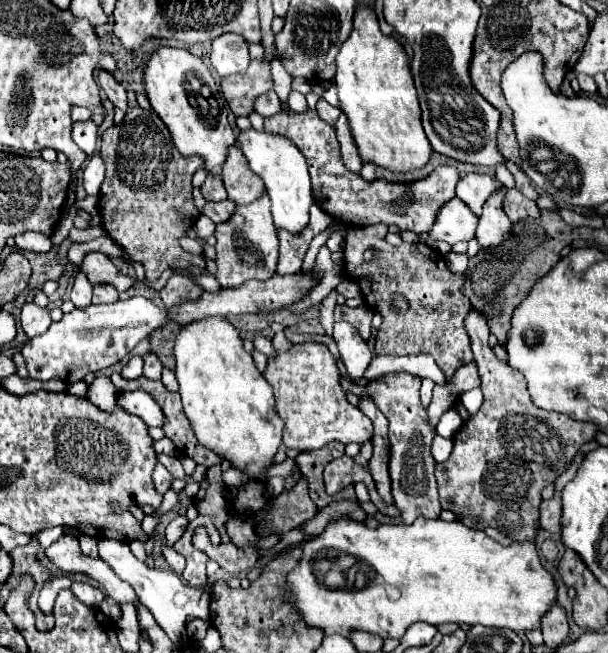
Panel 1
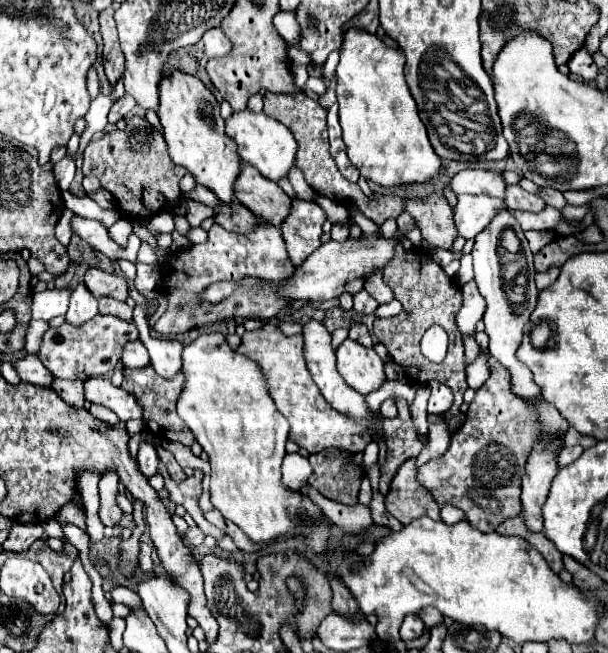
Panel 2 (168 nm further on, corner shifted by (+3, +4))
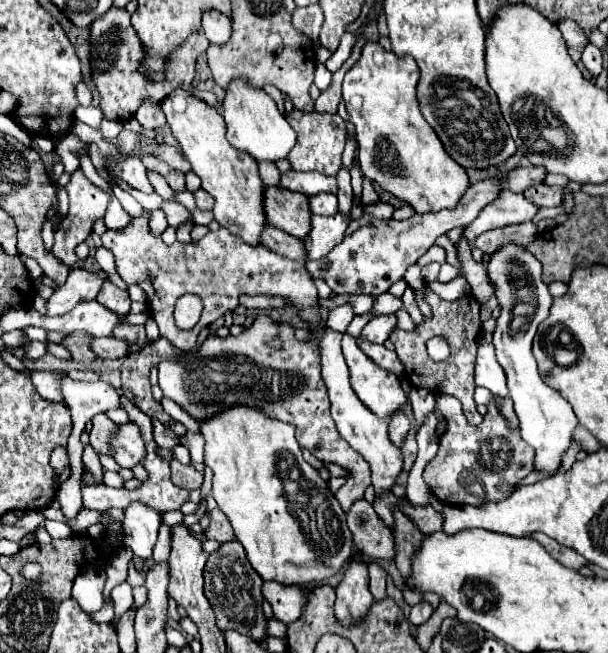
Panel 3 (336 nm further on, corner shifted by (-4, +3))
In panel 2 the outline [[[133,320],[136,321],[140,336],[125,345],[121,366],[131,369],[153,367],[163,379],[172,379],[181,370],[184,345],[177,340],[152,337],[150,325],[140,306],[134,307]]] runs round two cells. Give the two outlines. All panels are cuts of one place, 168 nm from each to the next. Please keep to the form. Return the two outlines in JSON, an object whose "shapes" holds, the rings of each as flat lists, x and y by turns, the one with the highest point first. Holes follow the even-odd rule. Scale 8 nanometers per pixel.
{"shapes":[[[140,306,134,307,133,320,136,321,139,329,139,340,146,345,150,355,150,367,153,367,163,379,172,379,181,370,184,345,177,340,152,337,150,325]],[[139,339,130,341,129,344,125,345,120,362,124,368,131,369,144,369,144,367,151,366,151,359,146,345]]]}

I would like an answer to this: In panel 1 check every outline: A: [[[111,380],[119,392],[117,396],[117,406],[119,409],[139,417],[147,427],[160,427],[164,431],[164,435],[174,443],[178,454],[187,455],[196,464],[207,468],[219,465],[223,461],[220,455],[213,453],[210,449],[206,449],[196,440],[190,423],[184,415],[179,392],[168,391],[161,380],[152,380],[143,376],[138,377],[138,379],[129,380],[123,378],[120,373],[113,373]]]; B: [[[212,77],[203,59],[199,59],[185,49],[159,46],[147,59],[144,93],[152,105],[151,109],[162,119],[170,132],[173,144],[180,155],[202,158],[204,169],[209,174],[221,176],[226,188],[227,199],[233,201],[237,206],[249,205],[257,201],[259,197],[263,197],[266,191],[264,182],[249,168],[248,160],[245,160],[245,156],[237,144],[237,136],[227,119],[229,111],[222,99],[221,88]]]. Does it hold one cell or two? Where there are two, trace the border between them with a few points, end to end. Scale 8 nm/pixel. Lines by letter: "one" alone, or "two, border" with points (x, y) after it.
A: two, border (119, 392), (136, 388), (142, 388), (147, 392), (163, 413), (161, 427)
B: two, border (236, 144), (233, 144), (227, 150), (221, 175)

